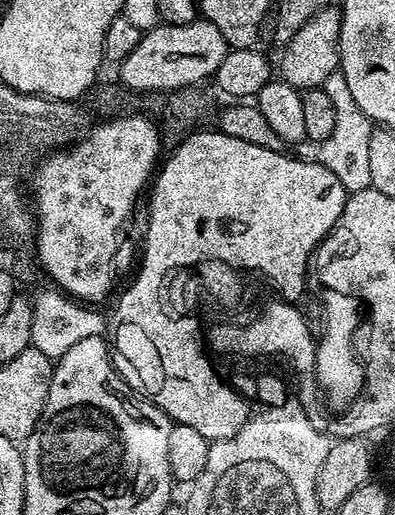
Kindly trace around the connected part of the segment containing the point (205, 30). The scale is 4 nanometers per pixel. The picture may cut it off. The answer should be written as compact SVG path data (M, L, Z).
M197 18L186 25L170 25L159 23L150 31L143 33L138 42L138 46L127 55L121 64L119 81L127 88L140 91L145 94L156 94L165 91L176 91L184 87L193 87L200 80L213 77L215 72L222 64L222 59L229 52L229 46L219 33L218 26L203 18Z

